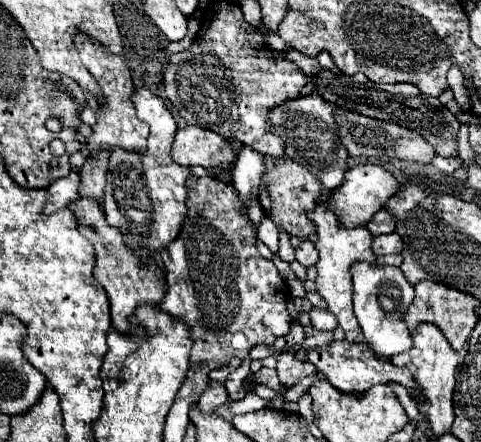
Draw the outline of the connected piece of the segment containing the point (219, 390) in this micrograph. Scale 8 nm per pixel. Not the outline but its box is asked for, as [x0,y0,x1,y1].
[197,382,227,412]

